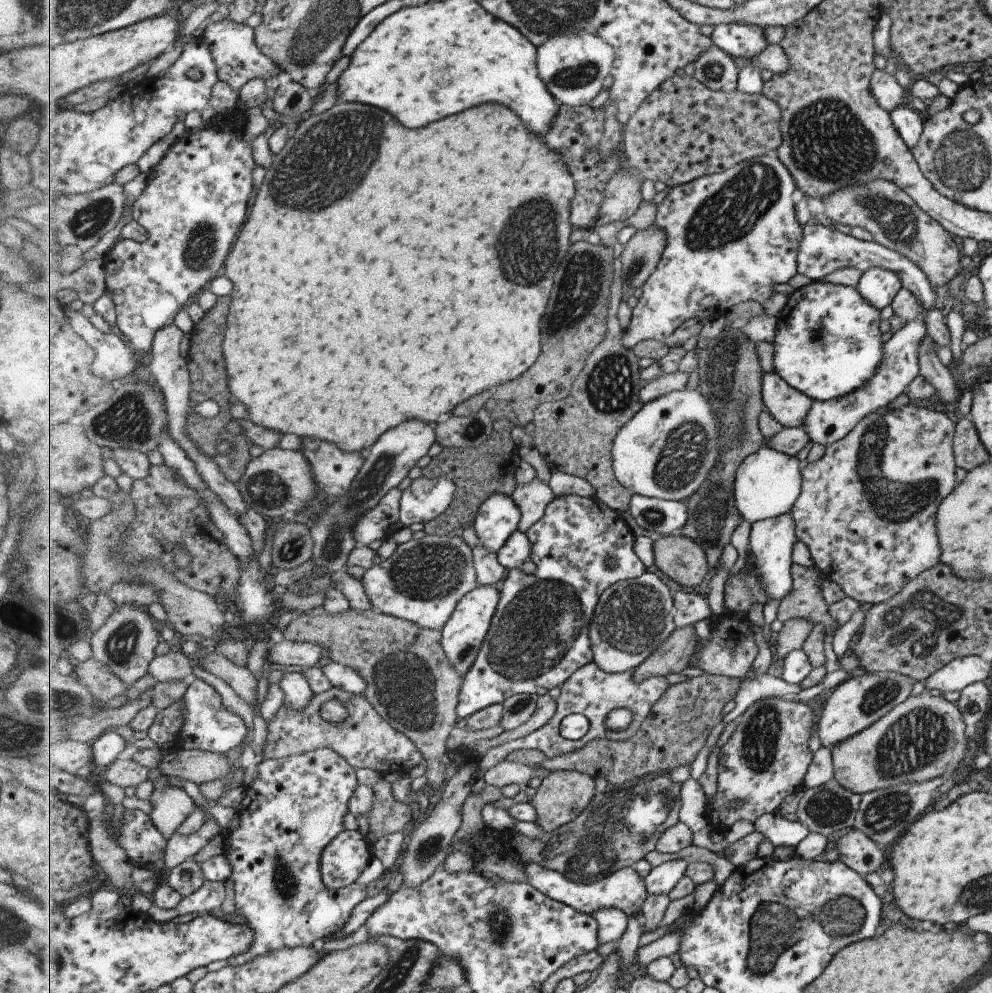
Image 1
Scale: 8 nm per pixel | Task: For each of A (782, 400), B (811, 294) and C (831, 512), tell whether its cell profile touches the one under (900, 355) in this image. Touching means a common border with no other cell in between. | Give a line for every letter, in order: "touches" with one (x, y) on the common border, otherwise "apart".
A: touches (806, 413)
B: touches (859, 385)
C: touches (854, 424)

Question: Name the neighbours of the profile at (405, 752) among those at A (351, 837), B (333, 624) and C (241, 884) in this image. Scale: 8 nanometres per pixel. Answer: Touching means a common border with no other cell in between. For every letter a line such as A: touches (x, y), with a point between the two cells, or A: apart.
A: apart
B: touches (390, 722)
C: touches (315, 750)

